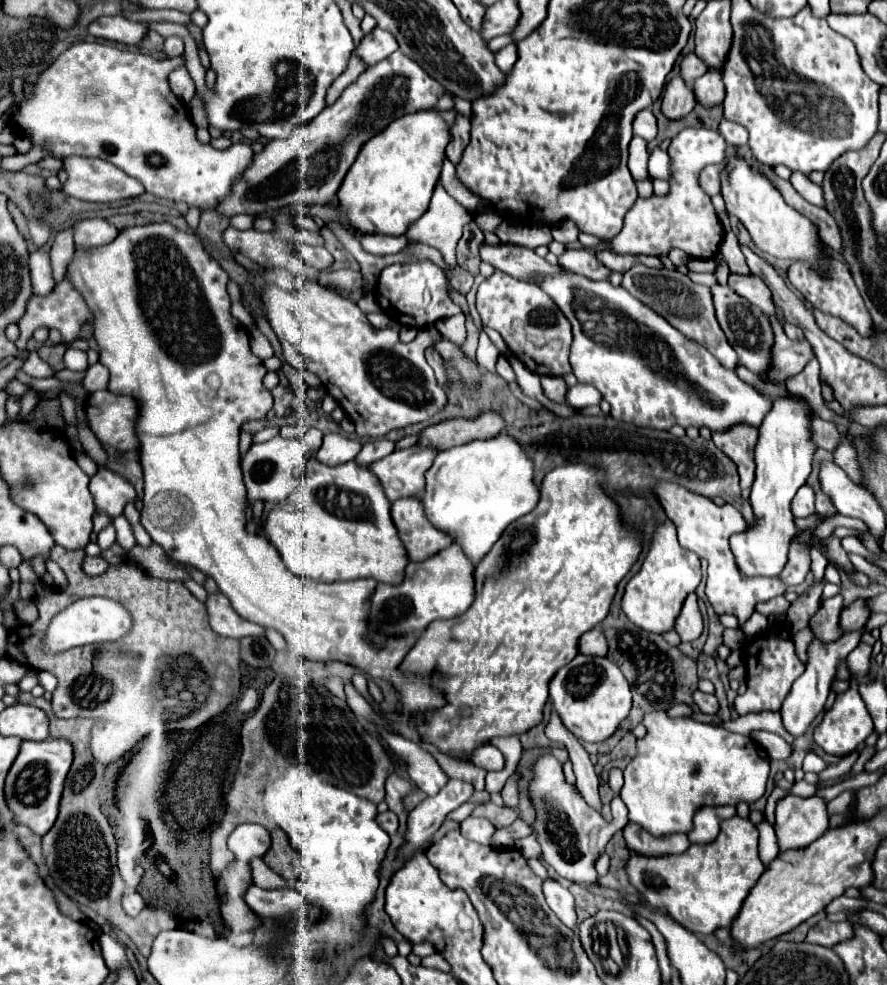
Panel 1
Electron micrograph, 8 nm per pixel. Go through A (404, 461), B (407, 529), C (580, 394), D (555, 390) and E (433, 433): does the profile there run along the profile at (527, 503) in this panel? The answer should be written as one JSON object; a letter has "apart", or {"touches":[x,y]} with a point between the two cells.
{"A":{"touches":[425,474]},"B":{"touches":[433,524]},"C":"apart","D":"apart","E":{"touches":[470,441]}}

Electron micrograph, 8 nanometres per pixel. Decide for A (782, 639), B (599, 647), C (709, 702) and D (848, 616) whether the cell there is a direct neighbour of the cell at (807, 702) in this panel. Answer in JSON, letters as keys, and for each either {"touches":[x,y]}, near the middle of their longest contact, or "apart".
{"A":{"touches":[790,689]},"B":"apart","C":"apart","D":{"touches":[854,629]}}

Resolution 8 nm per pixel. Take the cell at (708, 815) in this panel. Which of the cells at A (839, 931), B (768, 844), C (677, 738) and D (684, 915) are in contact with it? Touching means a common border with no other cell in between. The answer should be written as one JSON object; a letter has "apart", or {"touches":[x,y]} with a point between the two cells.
{"A":"apart","B":"apart","C":{"touches":[707,806]},"D":{"touches":[718,833]}}

